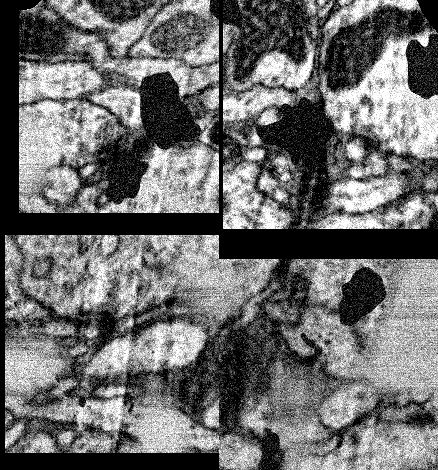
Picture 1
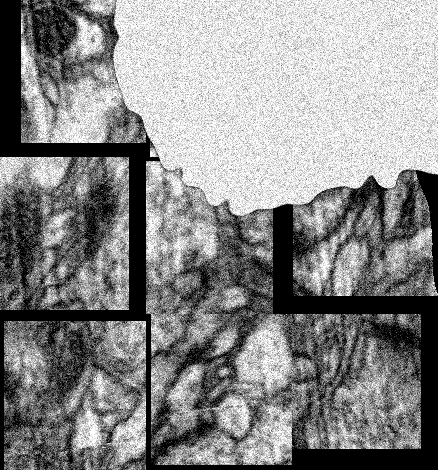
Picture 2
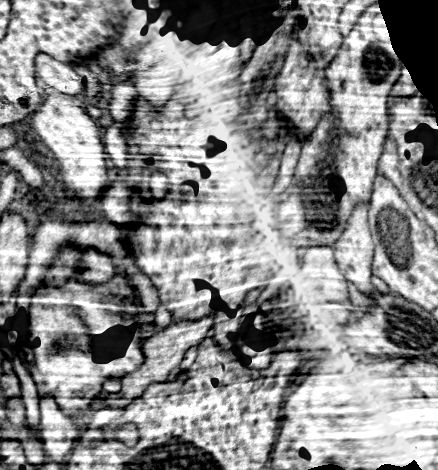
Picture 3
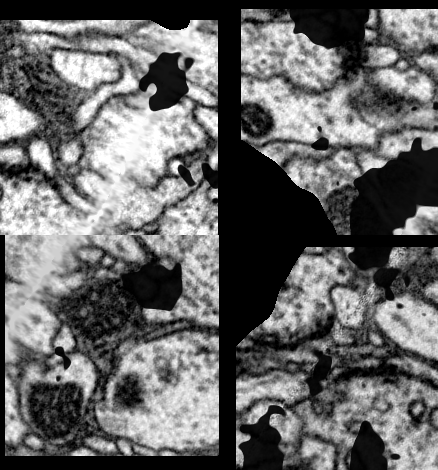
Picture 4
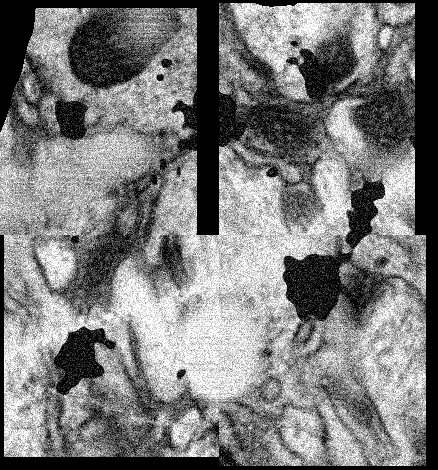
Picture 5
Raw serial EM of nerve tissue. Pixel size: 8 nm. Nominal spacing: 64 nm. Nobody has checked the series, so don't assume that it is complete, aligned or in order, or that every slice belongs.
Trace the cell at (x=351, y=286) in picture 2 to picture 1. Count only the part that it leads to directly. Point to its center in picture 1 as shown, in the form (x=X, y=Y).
(x=232, y=452)

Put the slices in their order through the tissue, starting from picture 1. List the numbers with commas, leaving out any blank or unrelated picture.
1, 5, 4, 3, 2

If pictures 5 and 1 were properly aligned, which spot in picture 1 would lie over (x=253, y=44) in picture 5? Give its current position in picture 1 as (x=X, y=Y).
(x=391, y=138)

